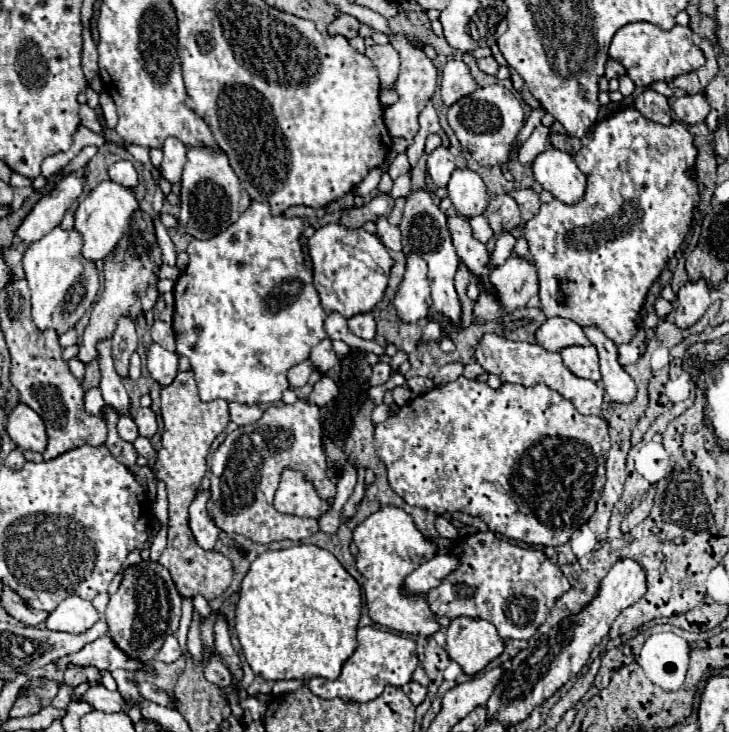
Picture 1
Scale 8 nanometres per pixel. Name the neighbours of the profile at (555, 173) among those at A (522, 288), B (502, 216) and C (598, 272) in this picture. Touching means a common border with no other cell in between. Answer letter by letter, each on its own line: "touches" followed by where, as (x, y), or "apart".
A: apart
B: apart
C: touches (585, 186)

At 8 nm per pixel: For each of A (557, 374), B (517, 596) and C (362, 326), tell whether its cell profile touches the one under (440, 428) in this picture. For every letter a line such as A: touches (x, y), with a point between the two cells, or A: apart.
A: touches (557, 393)
B: touches (535, 545)
C: apart

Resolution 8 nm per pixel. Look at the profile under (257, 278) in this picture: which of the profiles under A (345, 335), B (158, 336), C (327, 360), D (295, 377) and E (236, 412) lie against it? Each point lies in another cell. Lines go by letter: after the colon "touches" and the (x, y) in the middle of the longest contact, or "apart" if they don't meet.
A: touches (323, 325)
B: touches (174, 337)
C: touches (315, 345)
D: touches (290, 367)
E: touches (242, 402)

